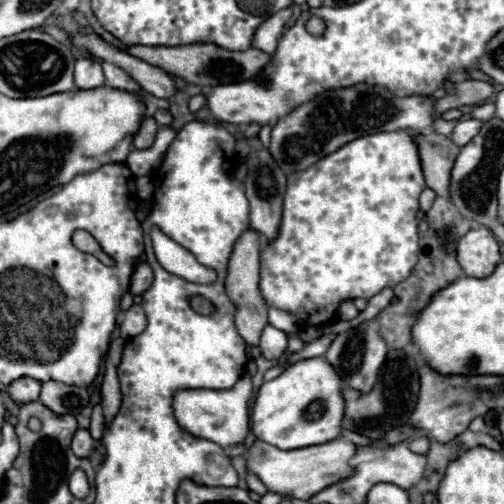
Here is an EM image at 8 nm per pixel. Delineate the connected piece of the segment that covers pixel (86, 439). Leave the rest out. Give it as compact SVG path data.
M78 429L72 439L72 451L76 453L76 457L88 459L88 457L92 457L94 449L96 449L96 441L90 437L88 429Z

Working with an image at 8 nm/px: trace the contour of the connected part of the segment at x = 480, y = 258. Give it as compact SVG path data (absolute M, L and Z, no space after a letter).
M472 229L458 243L458 263L468 277L490 277L500 261L498 243L488 229Z

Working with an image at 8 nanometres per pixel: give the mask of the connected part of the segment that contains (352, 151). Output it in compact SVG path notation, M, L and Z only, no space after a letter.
M398 129L396 133L374 133L372 137L358 137L356 141L350 141L348 145L340 147L336 153L320 159L316 165L312 165L306 171L292 173L288 177L288 191L284 197L284 213L282 213L282 225L280 233L274 241L266 243L262 247L262 265L260 265L260 293L266 299L268 305L290 311L300 319L300 325L324 325L332 323L336 317L336 309L342 301L346 299L372 299L376 293L380 293L384 287L396 287L408 273L412 273L416 259L418 259L418 223L416 223L416 213L418 213L418 197L426 189L424 183L424 173L420 165L420 153L416 153L416 137L410 131Z

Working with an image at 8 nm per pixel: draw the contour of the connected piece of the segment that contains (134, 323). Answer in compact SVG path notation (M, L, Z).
M132 305L126 313L124 313L124 321L120 323L120 335L122 339L130 339L140 335L146 329L146 315L142 311L140 305Z

